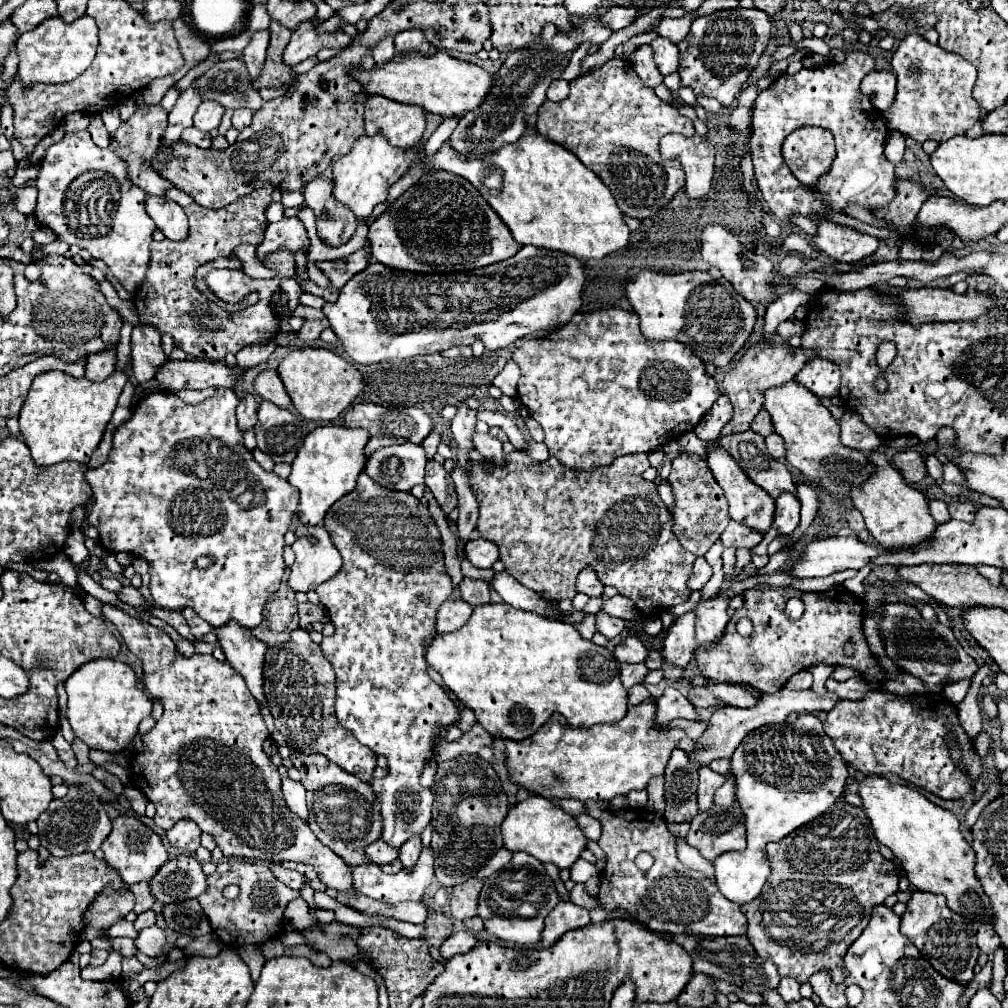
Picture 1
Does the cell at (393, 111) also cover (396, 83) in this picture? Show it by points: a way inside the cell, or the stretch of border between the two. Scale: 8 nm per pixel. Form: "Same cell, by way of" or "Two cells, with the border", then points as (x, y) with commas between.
Two cells, with the border (369, 95), (385, 96), (390, 100), (395, 100), (396, 102), (401, 102), (402, 104), (409, 104), (417, 107), (422, 107), (427, 113)

